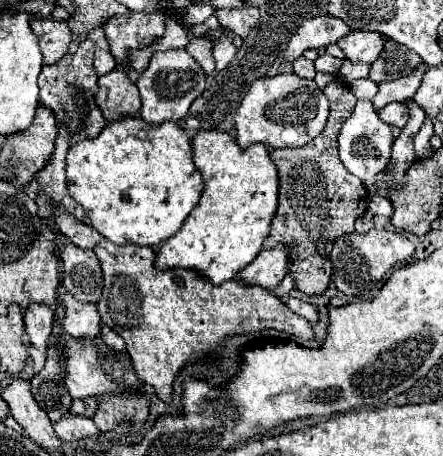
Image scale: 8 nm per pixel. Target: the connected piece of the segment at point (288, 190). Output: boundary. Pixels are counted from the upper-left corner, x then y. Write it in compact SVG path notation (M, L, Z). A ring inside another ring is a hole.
M332 82L324 88L326 98L330 100L330 116L322 136L314 138L302 148L272 150L272 158L280 170L280 208L262 248L288 244L292 254L288 274L294 278L296 288L310 296L322 294L330 284L330 248L334 240L354 232L356 218L366 212L368 190L362 180L344 168L338 156L338 132L356 104L356 96L346 86L348 84L344 82Z

